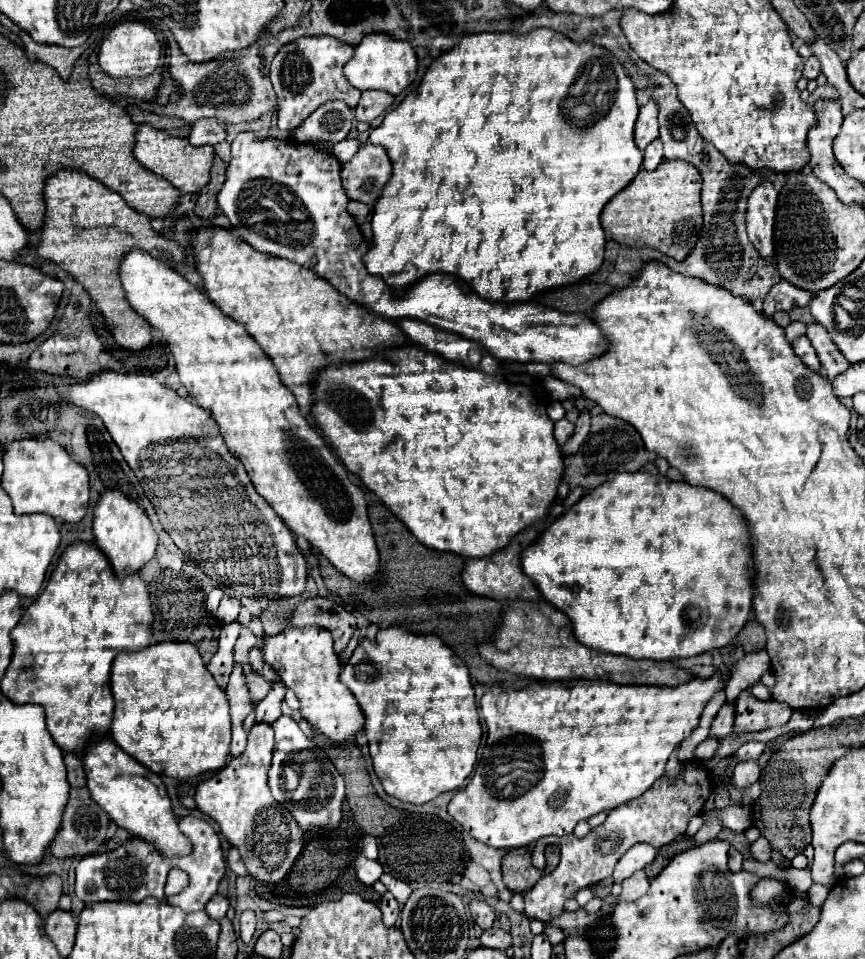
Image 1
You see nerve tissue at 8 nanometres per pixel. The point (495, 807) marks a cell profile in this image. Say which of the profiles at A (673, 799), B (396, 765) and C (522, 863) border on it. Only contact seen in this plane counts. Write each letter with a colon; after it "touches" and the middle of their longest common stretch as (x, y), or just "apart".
A: touches (638, 796)
B: touches (474, 765)
C: touches (519, 847)

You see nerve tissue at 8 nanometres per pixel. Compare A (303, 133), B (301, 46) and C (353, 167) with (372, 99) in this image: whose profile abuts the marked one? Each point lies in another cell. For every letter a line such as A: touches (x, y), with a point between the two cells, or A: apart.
A: touches (354, 114)
B: touches (358, 100)
C: apart

